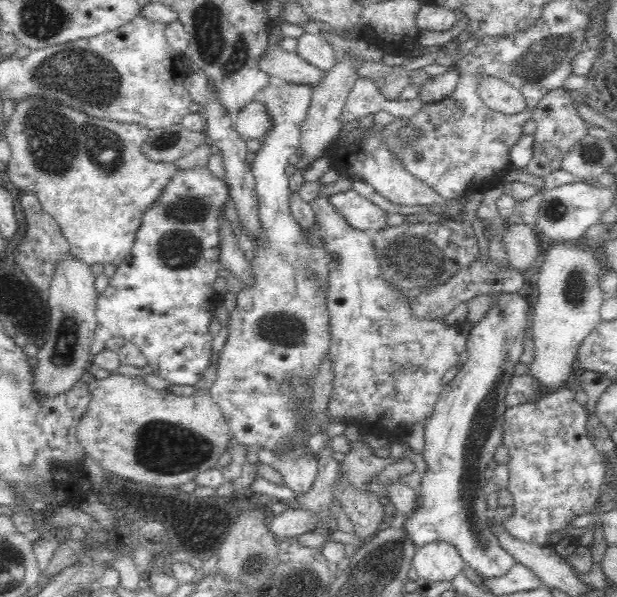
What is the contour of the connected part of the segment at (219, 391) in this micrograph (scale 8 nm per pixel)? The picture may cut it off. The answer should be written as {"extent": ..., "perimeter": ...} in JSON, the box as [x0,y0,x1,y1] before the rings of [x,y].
{"extent":[209,80,331,461],"perimeter":[[[272,80],[270,84],[259,93],[259,99],[264,103],[266,107],[266,113],[270,115],[271,128],[265,133],[265,136],[260,139],[261,144],[257,152],[255,152],[255,158],[251,162],[252,176],[254,177],[254,184],[256,189],[256,195],[258,195],[258,221],[260,221],[260,236],[256,238],[256,242],[252,242],[253,247],[253,259],[250,260],[251,270],[254,276],[254,282],[250,286],[242,286],[236,293],[236,302],[233,310],[229,311],[227,328],[227,338],[223,349],[218,356],[214,357],[216,361],[216,376],[209,388],[210,395],[217,402],[220,407],[222,415],[226,419],[230,429],[230,436],[234,445],[246,445],[246,446],[262,446],[264,449],[274,451],[278,457],[290,457],[292,461],[302,456],[309,456],[310,458],[319,459],[319,453],[311,452],[307,448],[308,439],[320,432],[321,428],[315,419],[313,414],[313,380],[317,373],[319,364],[322,364],[324,359],[328,359],[329,348],[331,347],[331,334],[330,334],[330,313],[327,307],[327,288],[330,274],[331,257],[327,256],[327,252],[323,248],[323,241],[319,237],[319,229],[317,224],[312,224],[310,228],[301,228],[298,221],[294,218],[289,207],[289,187],[288,176],[284,173],[286,166],[288,166],[288,158],[290,155],[298,153],[300,144],[300,128],[306,120],[308,109],[311,103],[311,96],[316,86],[310,85],[294,85],[293,82]]]}

